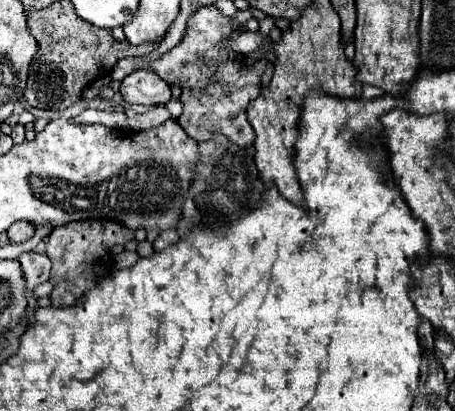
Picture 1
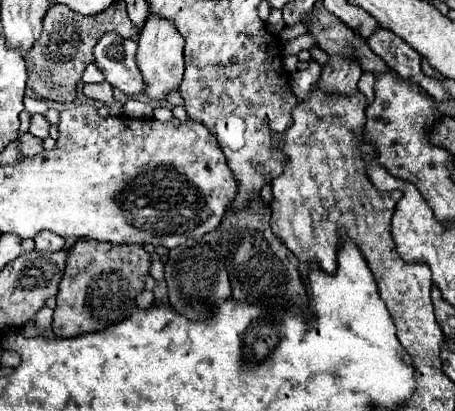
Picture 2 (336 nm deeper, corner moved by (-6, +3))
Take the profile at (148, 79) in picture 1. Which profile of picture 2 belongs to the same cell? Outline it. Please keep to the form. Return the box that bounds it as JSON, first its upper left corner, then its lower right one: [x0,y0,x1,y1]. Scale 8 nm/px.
[94,32,144,96]

